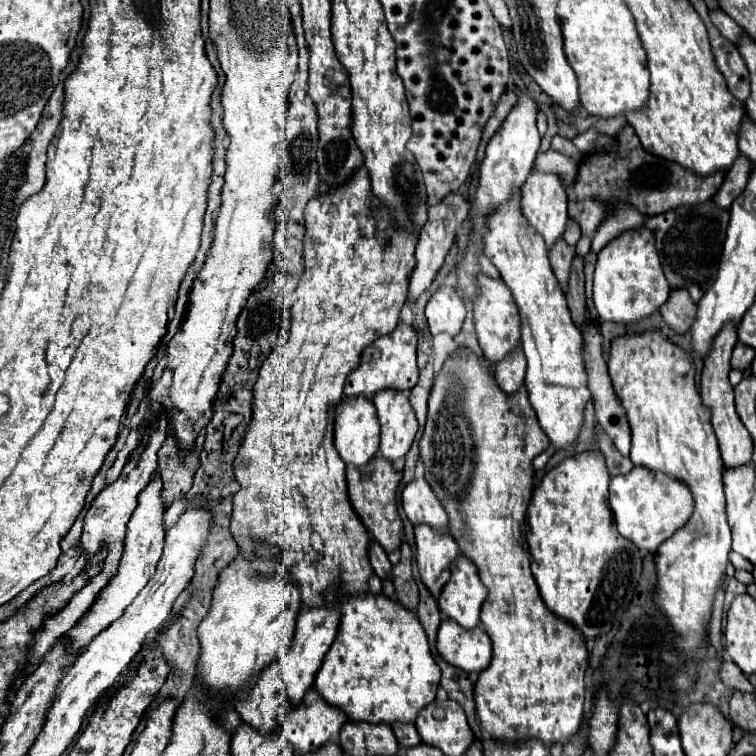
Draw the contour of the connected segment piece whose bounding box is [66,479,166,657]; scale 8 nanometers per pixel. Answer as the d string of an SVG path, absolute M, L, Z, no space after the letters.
M152 479L148 487L138 495L138 507L128 523L128 531L124 537L124 553L118 565L116 575L108 581L108 585L100 591L92 607L86 611L86 615L68 631L66 637L66 651L70 657L80 655L84 647L90 645L90 641L104 631L112 621L116 621L124 609L134 601L134 597L140 593L140 589L150 581L150 577L156 571L156 563L162 557L162 547L164 547L164 529L162 529L162 519L164 519L166 507L162 507L162 495L158 495L158 479Z

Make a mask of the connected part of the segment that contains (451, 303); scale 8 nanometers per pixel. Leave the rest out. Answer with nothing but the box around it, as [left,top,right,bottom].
[426,285,466,337]

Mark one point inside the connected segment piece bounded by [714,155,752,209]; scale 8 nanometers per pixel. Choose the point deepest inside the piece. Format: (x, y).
(737, 177)

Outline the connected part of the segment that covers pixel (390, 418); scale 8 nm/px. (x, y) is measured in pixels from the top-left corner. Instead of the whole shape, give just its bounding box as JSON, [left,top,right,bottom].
[372,391,418,461]

